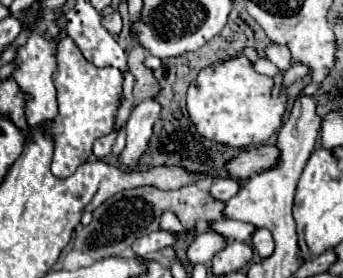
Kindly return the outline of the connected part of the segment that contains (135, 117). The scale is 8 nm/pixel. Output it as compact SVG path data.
M146 99L132 109L126 123L126 147L118 155L118 161L128 169L134 169L144 155L148 141L152 137L152 127L160 117L160 103L156 99Z

